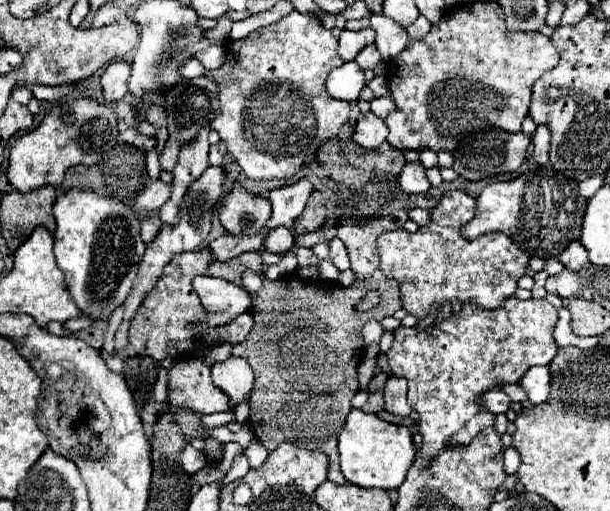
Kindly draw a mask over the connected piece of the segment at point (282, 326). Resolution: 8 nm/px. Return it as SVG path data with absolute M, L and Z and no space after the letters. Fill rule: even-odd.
M377 269L371 277L367 277L365 281L355 281L351 287L339 287L337 283L329 283L329 281L303 281L303 279L297 279L297 277L285 277L285 279L279 279L279 281L269 281L265 279L263 281L263 287L259 293L251 293L251 299L253 299L253 307L251 307L251 315L255 319L255 325L251 329L251 333L247 335L247 341L239 343L233 347L233 355L237 357L245 357L249 361L249 365L253 367L255 371L255 393L253 393L253 399L251 399L251 429L255 433L255 437L263 443L263 447L267 451L273 451L279 443L287 441L287 443L295 443L299 447L307 447L307 449L319 449L323 451L327 457L329 457L329 465L331 469L339 469L339 451L337 451L337 437L339 437L339 431L343 429L345 421L347 421L347 415L351 411L351 399L355 397L357 393L357 365L361 363L361 327L369 321L369 319L383 319L387 315L393 315L399 307L401 307L401 297L399 297L399 287L395 285L395 281L383 277L383 273ZM369 291L377 291L381 295L381 303L369 311L359 311L357 305L361 303L361 297L365 297Z

